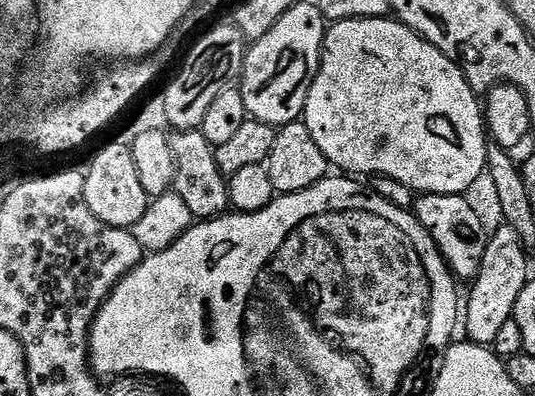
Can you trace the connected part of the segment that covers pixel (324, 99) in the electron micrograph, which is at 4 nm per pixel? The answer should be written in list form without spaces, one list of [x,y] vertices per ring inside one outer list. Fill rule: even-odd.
[[[393,17],[339,21],[326,30],[325,48],[321,51],[321,64],[305,102],[303,122],[310,130],[311,137],[315,139],[315,145],[322,150],[328,162],[334,168],[337,166],[341,170],[338,172],[352,173],[357,177],[365,177],[361,175],[369,174],[369,176],[386,175],[395,181],[403,181],[403,185],[407,185],[415,193],[465,195],[470,185],[487,171],[486,159],[489,143],[485,141],[481,143],[481,135],[483,139],[483,132],[486,130],[482,100],[477,92],[471,89],[471,85],[465,79],[457,60],[447,58],[443,52],[435,49],[435,45],[431,45],[423,36],[416,35],[407,24]]]

